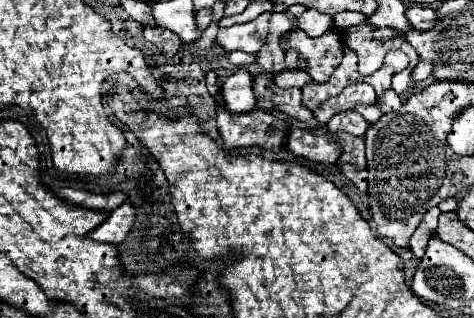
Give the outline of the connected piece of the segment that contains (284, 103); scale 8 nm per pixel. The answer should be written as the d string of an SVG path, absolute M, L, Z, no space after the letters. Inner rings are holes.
M257 75L253 91L255 91L255 97L257 97L257 107L259 109L263 109L263 111L273 111L273 109L281 111L281 113L289 115L291 119L303 121L309 129L321 127L321 123L317 123L313 119L313 113L303 105L301 89L297 89L297 87L293 87L293 89L279 89L265 75Z

